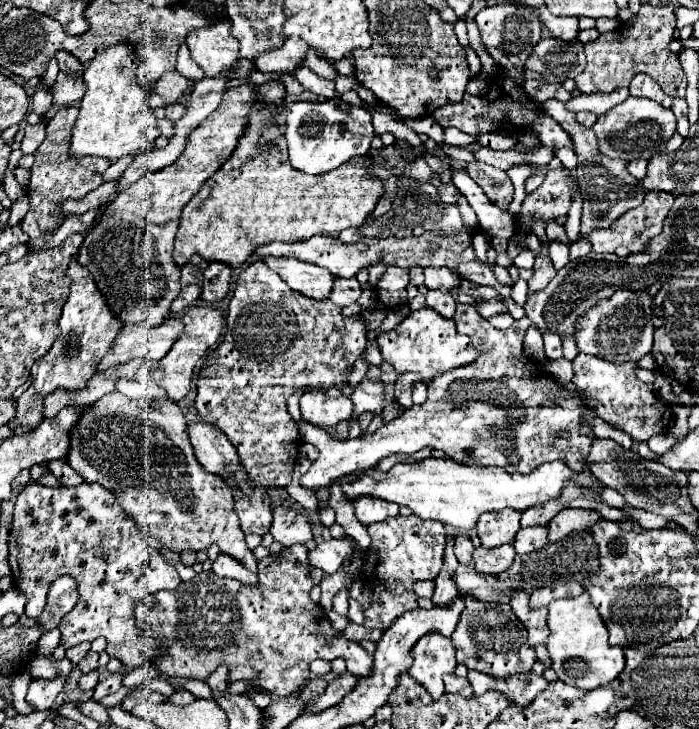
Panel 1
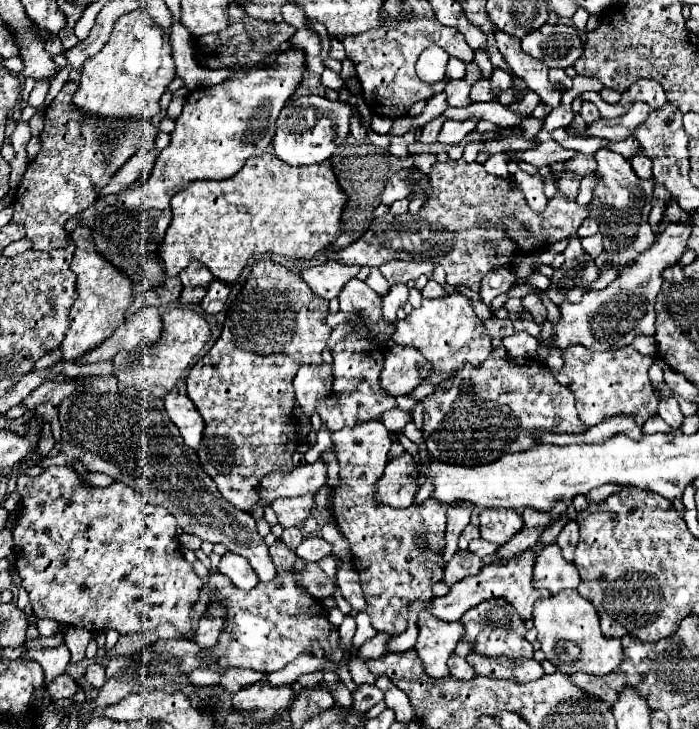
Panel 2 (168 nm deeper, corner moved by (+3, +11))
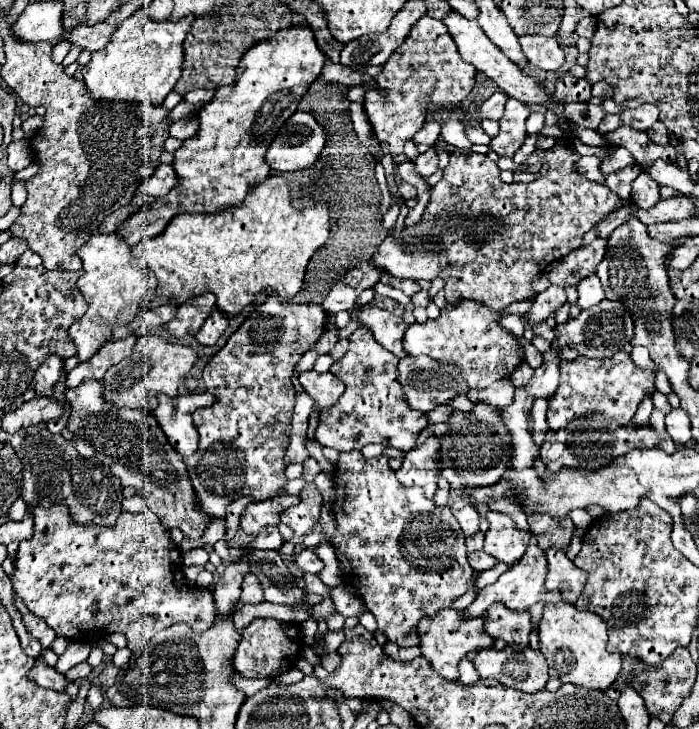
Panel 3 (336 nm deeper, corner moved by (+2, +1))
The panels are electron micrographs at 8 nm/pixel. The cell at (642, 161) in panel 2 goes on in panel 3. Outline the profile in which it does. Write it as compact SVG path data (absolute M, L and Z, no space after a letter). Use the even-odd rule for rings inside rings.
M640 173L632 181L632 203L640 209L650 209L660 201L660 185L646 173Z

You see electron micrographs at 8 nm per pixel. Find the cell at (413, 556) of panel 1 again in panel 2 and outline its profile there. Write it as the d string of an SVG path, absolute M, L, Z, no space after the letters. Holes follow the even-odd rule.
M365 421L365 425L355 425L355 427L349 427L349 429L341 429L341 431L335 431L331 435L333 439L333 447L335 447L335 453L337 453L337 461L339 461L339 487L333 491L333 517L335 517L335 523L337 527L341 529L341 533L347 537L349 545L351 545L351 553L353 553L353 561L357 563L357 571L360 573L361 589L363 589L363 595L365 595L365 601L367 601L367 615L371 619L371 625L373 629L377 631L383 631L383 633L401 633L405 631L407 627L407 605L411 601L431 601L433 599L433 593L431 593L431 585L441 581L443 577L443 547L445 547L445 505L441 505L439 501L435 499L427 499L419 505L411 505L409 509L393 509L389 505L381 505L375 498L375 485L377 480L383 475L385 465L387 465L387 453L389 453L389 447L391 447L391 439L389 439L389 431L385 429L383 423L379 421Z

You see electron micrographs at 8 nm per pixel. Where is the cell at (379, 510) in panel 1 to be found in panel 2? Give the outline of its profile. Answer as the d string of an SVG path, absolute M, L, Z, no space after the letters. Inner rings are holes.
M409 453L389 461L385 467L385 475L379 479L375 489L377 501L391 505L395 509L409 507L417 491L417 485L411 481L415 473L415 463L415 457Z

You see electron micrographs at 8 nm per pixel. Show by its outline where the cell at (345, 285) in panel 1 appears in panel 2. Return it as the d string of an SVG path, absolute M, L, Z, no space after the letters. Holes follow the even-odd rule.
M357 277L349 281L339 293L339 303L341 311L359 311L363 315L363 325L367 325L373 335L385 333L385 337L391 339L393 325L385 323L381 317L381 297L373 293L365 281L359 281Z

